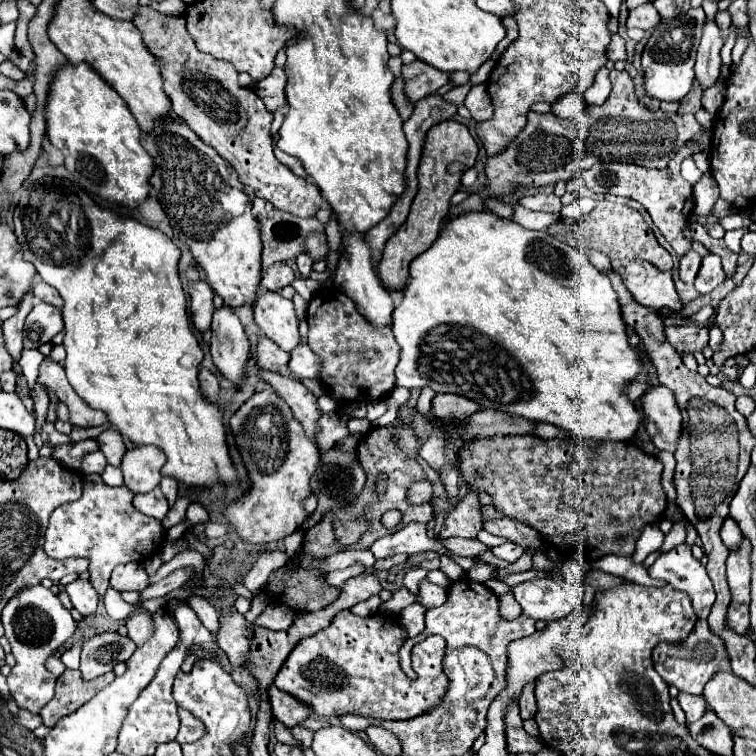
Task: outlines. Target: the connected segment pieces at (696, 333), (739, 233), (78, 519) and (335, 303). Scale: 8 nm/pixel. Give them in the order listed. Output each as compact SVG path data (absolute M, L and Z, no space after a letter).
M671 325L665 327L665 337L667 341L675 347L677 353L695 353L703 351L709 341L709 327L699 327L699 325Z
M747 229L727 231L727 233L725 233L725 237L723 237L723 241L725 241L725 245L727 245L731 251L741 253L741 239L743 239L743 235L745 235L745 233L747 233Z
M89 475L85 477L81 499L57 507L51 513L51 521L45 531L43 547L49 557L53 559L87 557L91 561L89 563L91 585L95 587L99 597L103 597L109 587L109 575L113 567L129 561L143 563L143 557L147 561L147 555L151 557L153 553L157 553L165 537L161 521L135 511L131 499L133 493L125 485L109 487L101 481L99 475Z
M321 289L307 309L309 347L321 361L321 381L339 407L349 403L371 403L383 399L395 389L395 365L399 361L399 345L389 327L371 327L357 313L357 307L345 295L327 295Z

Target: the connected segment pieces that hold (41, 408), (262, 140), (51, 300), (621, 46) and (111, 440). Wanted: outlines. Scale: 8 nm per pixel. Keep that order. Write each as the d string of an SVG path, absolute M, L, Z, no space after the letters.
M35 385L35 393L33 393L33 401L35 401L35 421L37 421L37 429L41 429L45 417L47 417L47 407L49 407L49 395Z
M139 5L139 15L133 23L141 31L145 47L155 55L163 75L163 91L171 99L173 113L187 121L187 125L223 159L227 159L239 173L239 181L247 185L257 197L271 201L277 209L289 211L297 217L315 215L323 197L317 185L293 175L273 155L271 145L271 121L273 113L265 109L253 89L245 89L237 83L237 69L219 61L195 47L193 37L185 29L183 15L161 13L149 5Z
M37 283L35 287L33 287L33 295L35 295L35 299L39 299L39 301L45 301L45 303L49 303L49 305L55 305L55 307L61 307L63 305L63 301L61 301L61 297L59 297L59 293L51 287L51 285L47 285L47 283Z
M613 36L611 43L607 49L607 57L609 60L613 62L616 61L626 61L626 47L625 47L625 40L620 36Z
M105 429L99 437L97 437L97 443L99 443L99 449L101 453L107 457L107 463L113 465L113 467L119 467L127 447L123 443L123 437L119 435L119 431L113 431L113 429Z

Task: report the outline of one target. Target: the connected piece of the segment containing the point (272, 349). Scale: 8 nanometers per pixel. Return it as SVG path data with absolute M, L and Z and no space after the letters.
M259 337L257 341L257 349L253 351L253 359L257 361L257 365L261 369L269 369L273 373L279 373L279 375L287 375L287 377L293 377L287 369L287 361L289 361L289 353L281 351L275 343L271 343L271 339L267 337Z

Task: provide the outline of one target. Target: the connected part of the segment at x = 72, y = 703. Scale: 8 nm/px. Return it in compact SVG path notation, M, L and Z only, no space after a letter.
M65 671L61 677L57 677L55 685L55 697L39 711L43 725L51 727L59 717L73 713L79 709L79 705L85 705L99 689L107 687L115 679L115 673L107 673L99 679L85 681L79 671Z

